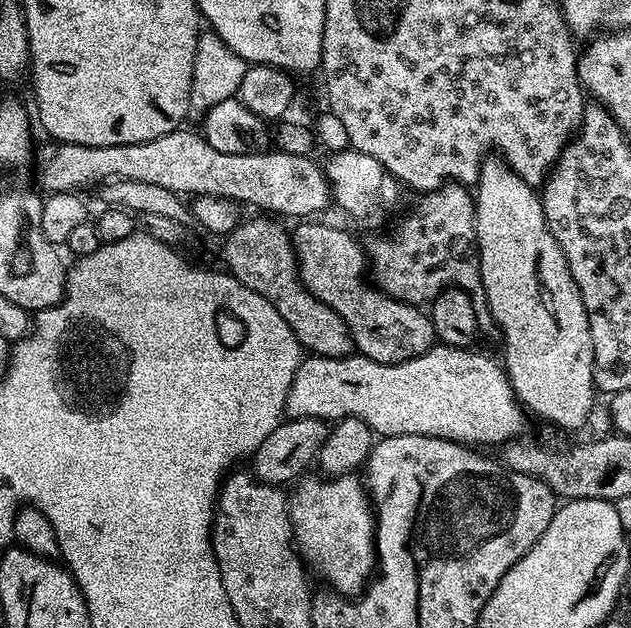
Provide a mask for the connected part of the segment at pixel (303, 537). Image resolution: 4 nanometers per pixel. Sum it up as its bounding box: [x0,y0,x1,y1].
[288,473,376,595]

